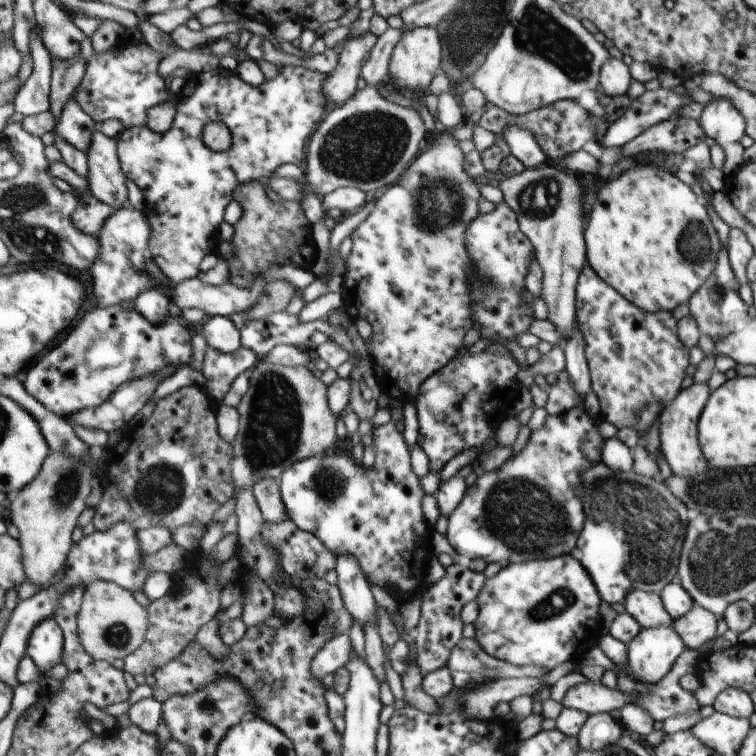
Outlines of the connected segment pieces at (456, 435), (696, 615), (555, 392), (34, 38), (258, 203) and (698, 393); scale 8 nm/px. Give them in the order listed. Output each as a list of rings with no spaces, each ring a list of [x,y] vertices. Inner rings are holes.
[[[463,350],[444,368],[420,384],[413,402],[419,424],[417,444],[428,456],[429,472],[440,472],[446,462],[464,450],[476,450],[479,456],[497,446],[494,440],[497,424],[514,408],[514,402],[520,398],[522,392],[523,385],[516,378],[519,369],[515,359],[508,354],[491,354],[485,351],[469,354],[467,350]]]
[[[696,605],[673,622],[674,632],[682,638],[686,649],[698,651],[706,642],[716,638],[718,620],[712,612]]]
[[[561,370],[557,375],[558,382],[547,390],[548,399],[545,409],[550,416],[560,416],[574,408],[575,405],[581,404],[578,392],[574,390],[574,386],[570,382],[568,372]]]
[[[36,26],[30,28],[29,53],[32,55],[33,60],[32,73],[13,100],[14,110],[20,112],[22,116],[40,114],[50,108],[51,56],[42,42],[41,35],[36,32]]]
[[[256,180],[240,184],[232,196],[243,210],[240,220],[233,224],[235,231],[231,243],[234,254],[226,261],[229,266],[229,281],[232,284],[248,288],[272,266],[294,264],[303,269],[312,267],[316,262],[317,248],[311,224],[299,202],[272,202],[266,196],[265,187]]]
[[[707,382],[704,384],[693,383],[689,388],[684,388],[676,395],[672,404],[660,413],[658,420],[660,424],[660,448],[662,448],[662,454],[668,462],[668,466],[674,475],[687,478],[689,481],[696,474],[703,474],[704,470],[708,470],[710,466],[701,450],[697,430],[699,418],[710,394]]]

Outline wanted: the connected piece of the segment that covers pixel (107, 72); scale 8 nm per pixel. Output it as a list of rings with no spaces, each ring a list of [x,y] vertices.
[[[122,41],[102,54],[94,52],[86,63],[87,74],[76,87],[74,100],[97,124],[108,118],[116,118],[122,122],[124,129],[143,127],[148,120],[150,108],[162,102],[176,101],[177,94],[170,94],[166,90],[166,82],[158,74],[160,60],[162,54],[152,50],[146,42],[132,44],[130,41]]]

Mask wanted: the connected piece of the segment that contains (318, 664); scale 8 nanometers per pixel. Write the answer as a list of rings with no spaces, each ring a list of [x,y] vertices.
[[[348,633],[335,636],[314,656],[310,665],[312,676],[322,680],[324,676],[334,674],[336,670],[348,664],[352,651],[353,646]]]

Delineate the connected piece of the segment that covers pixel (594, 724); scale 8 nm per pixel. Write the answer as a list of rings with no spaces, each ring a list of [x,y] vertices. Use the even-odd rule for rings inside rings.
[[[609,713],[589,715],[579,730],[577,739],[579,748],[586,752],[596,752],[616,744],[622,736],[622,728]]]

